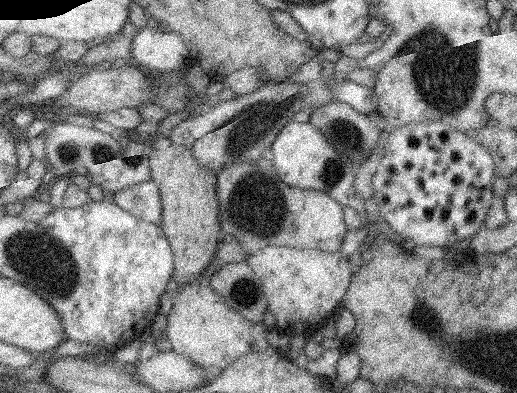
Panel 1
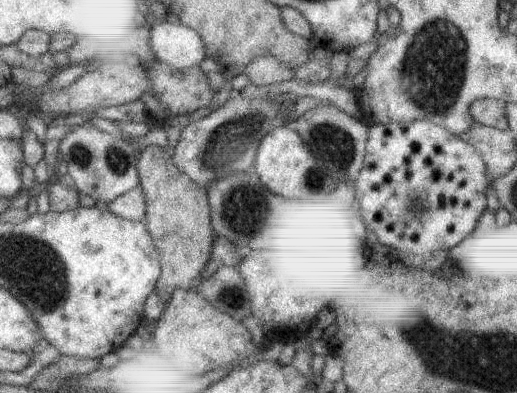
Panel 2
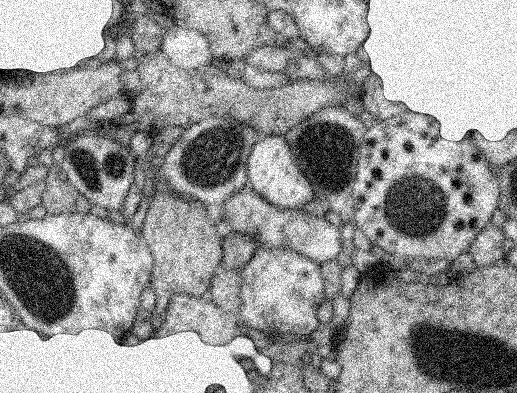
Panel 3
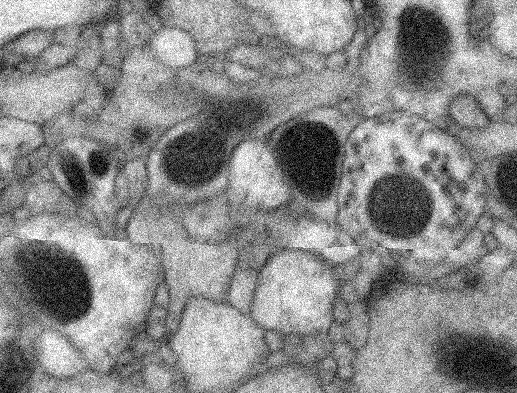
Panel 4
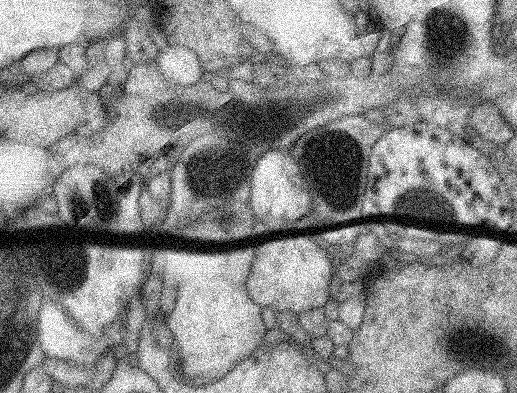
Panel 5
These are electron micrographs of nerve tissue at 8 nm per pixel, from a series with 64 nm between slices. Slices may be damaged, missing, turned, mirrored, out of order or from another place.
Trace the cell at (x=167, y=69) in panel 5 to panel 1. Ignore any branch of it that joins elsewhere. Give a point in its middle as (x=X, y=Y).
(x=155, y=51)

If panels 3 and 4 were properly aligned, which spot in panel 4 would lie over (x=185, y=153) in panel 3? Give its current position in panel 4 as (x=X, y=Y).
(x=170, y=152)

